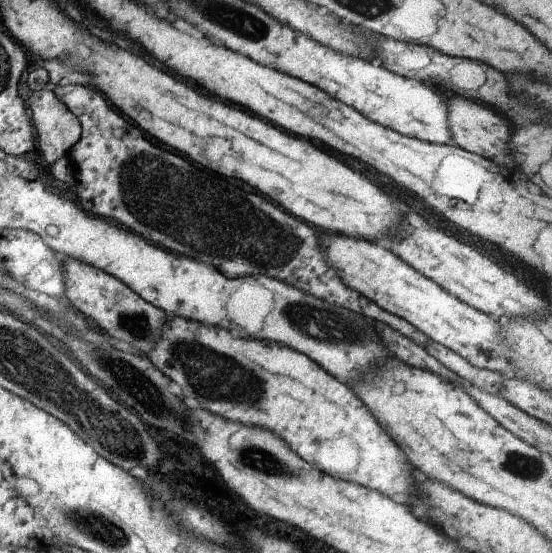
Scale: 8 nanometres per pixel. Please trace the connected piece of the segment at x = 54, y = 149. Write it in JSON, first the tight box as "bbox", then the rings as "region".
{"bbox":[30,85,82,165],"region":[[[53,85],[35,90],[30,100],[39,147],[45,160],[53,165],[79,141],[82,129],[78,126],[76,114],[71,113],[53,93]]]}

